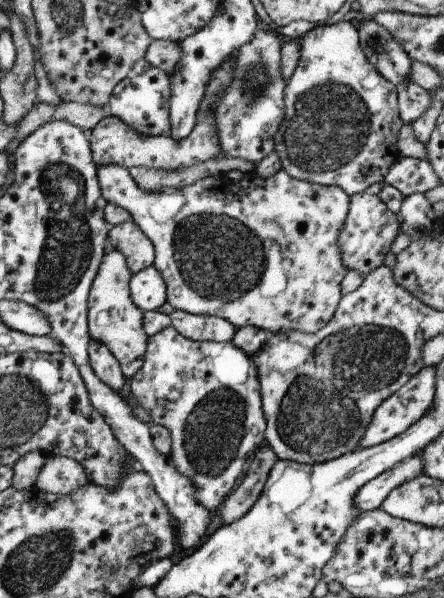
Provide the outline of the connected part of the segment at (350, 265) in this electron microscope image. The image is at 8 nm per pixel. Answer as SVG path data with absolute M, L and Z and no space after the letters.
M365 192L351 195L345 222L337 236L343 268L355 270L364 277L383 265L384 257L391 250L391 244L400 231L399 220L396 218L396 214L387 210L387 206L379 200L378 195Z

